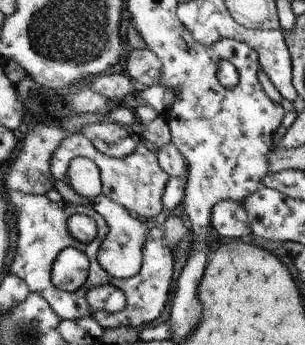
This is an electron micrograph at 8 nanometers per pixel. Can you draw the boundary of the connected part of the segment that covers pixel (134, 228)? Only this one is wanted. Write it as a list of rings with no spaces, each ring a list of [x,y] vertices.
[[[104,194],[98,195],[91,204],[94,206],[96,213],[102,215],[110,226],[110,231],[99,249],[100,265],[115,278],[126,279],[136,275],[142,265],[144,243],[146,243],[149,228],[138,218],[132,217],[125,207],[108,199]]]

